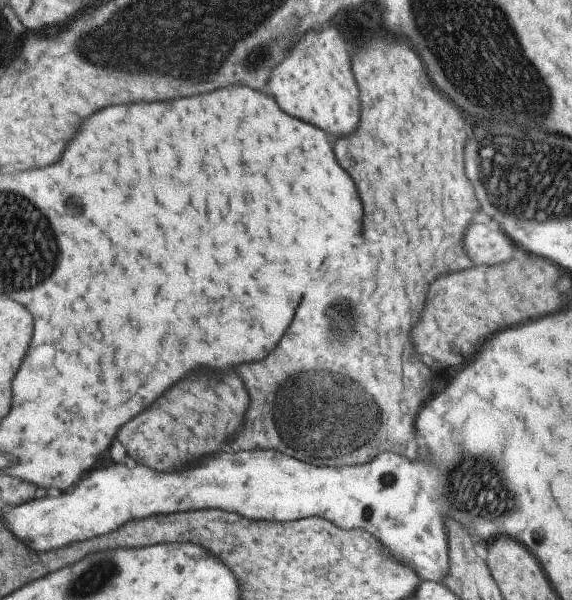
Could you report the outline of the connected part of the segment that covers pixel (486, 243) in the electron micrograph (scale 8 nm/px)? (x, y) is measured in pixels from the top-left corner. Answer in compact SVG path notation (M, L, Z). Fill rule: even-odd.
M468 225L462 247L474 265L494 265L512 257L514 243L494 225Z

